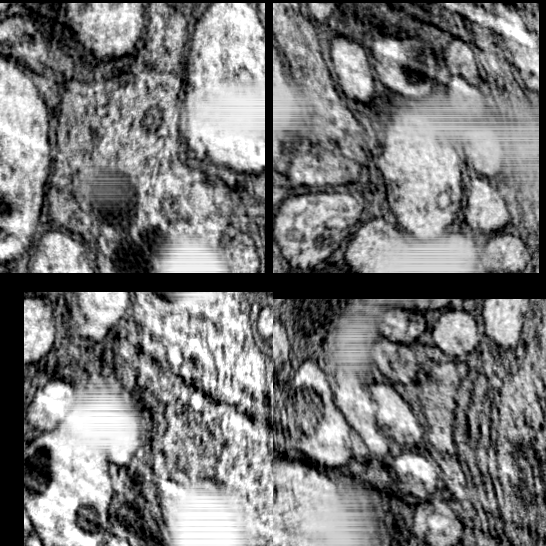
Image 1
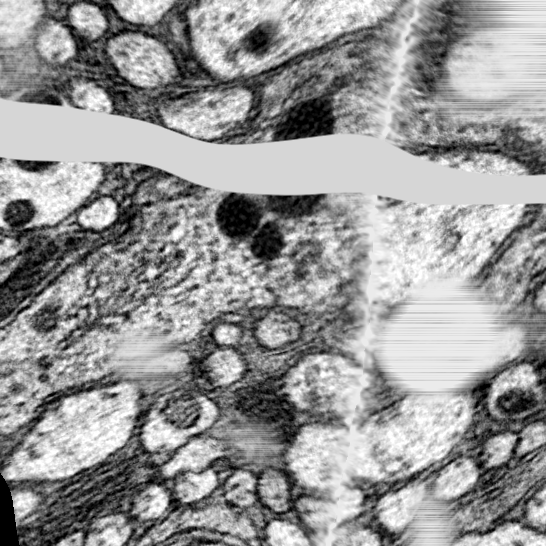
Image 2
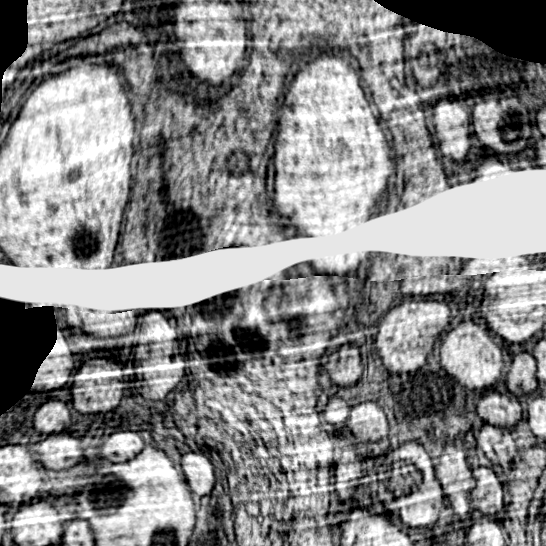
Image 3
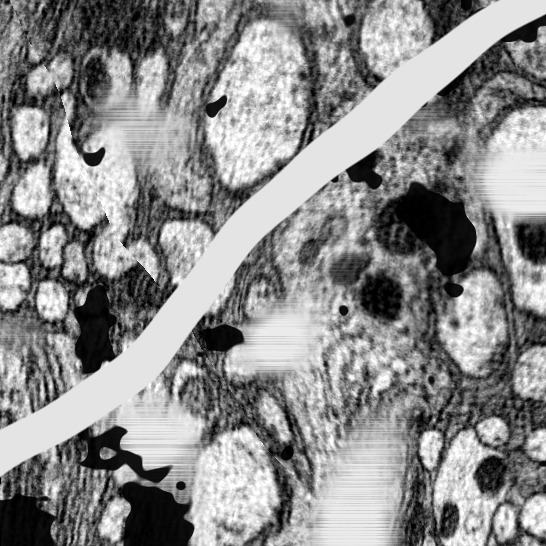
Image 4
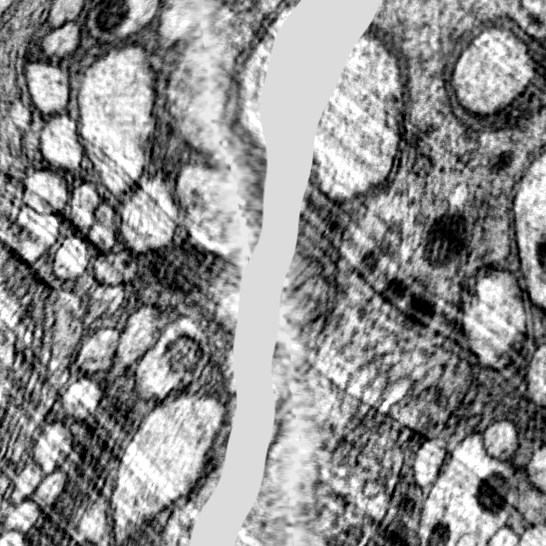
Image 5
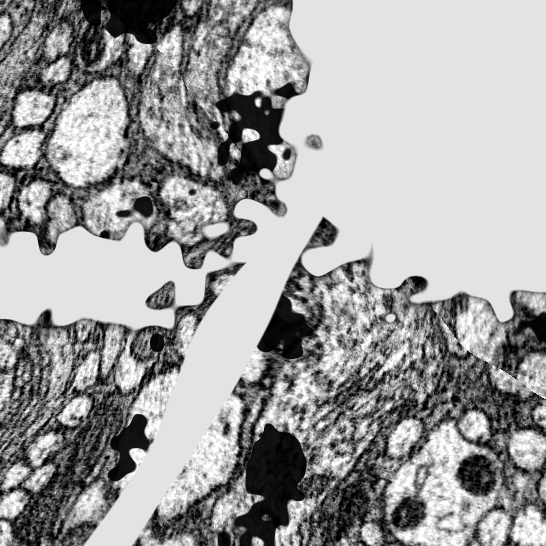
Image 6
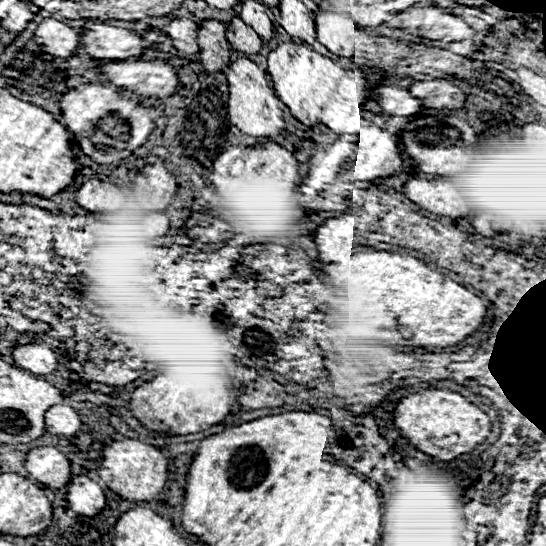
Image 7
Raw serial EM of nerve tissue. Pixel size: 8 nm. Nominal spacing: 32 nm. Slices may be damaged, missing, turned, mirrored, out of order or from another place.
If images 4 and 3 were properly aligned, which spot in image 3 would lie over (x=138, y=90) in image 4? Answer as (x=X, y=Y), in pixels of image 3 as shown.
(x=465, y=131)

